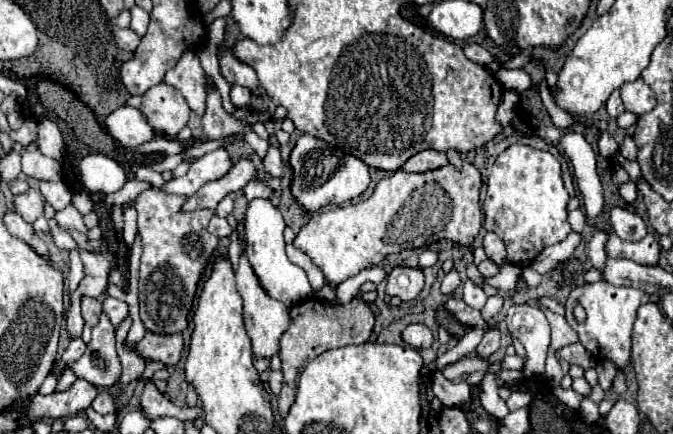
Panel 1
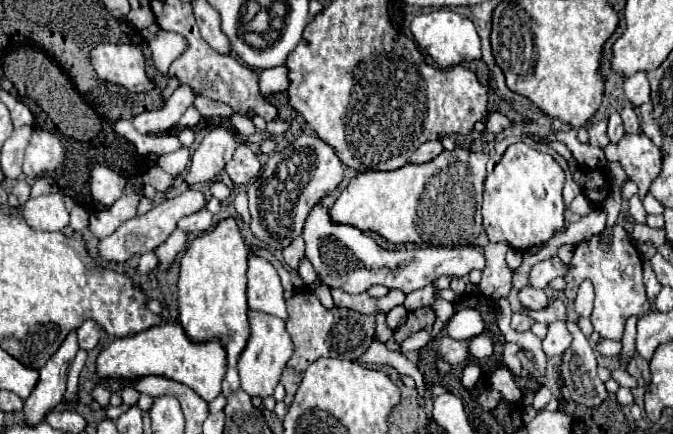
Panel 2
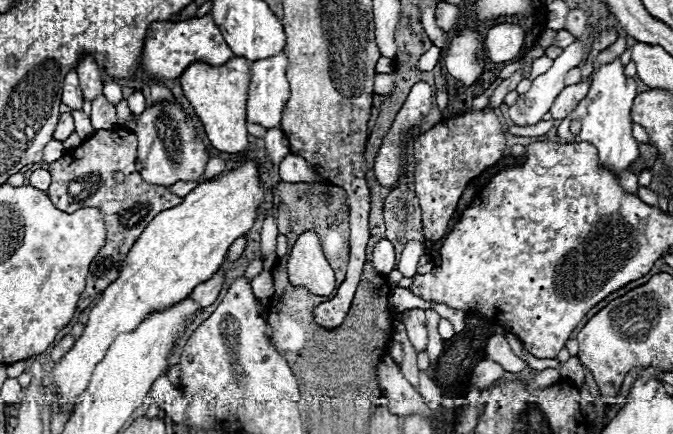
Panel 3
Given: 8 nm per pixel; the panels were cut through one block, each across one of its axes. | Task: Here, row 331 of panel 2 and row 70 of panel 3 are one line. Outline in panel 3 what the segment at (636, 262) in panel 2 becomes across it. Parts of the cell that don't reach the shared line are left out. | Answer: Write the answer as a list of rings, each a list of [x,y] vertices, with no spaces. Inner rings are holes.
[[[614,58],[608,64],[600,64],[592,76],[588,94],[558,126],[560,142],[590,142],[598,148],[600,164],[604,164],[614,172],[630,170],[632,162],[638,158],[638,142],[632,136],[632,118],[630,118],[630,108],[636,96],[638,96],[638,84],[632,78],[624,76],[624,66],[620,58]],[[572,118],[582,120],[582,130],[578,136],[572,136],[570,132]]]

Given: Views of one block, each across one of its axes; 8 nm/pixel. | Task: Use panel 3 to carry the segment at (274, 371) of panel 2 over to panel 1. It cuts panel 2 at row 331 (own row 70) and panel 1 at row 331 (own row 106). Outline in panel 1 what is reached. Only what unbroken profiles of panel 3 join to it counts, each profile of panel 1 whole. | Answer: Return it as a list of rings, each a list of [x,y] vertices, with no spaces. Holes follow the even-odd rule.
[[[238,222],[236,226],[240,244],[244,248],[242,256],[240,256],[240,266],[236,270],[236,288],[238,294],[244,300],[244,326],[246,332],[252,340],[252,350],[256,358],[270,358],[278,352],[278,340],[282,336],[282,330],[288,328],[290,324],[290,314],[288,314],[288,306],[282,304],[280,300],[272,300],[268,296],[268,292],[264,292],[264,288],[260,288],[260,280],[256,280],[256,274],[252,272],[252,266],[248,264],[248,256],[246,256],[246,244],[244,244],[244,222]]]

